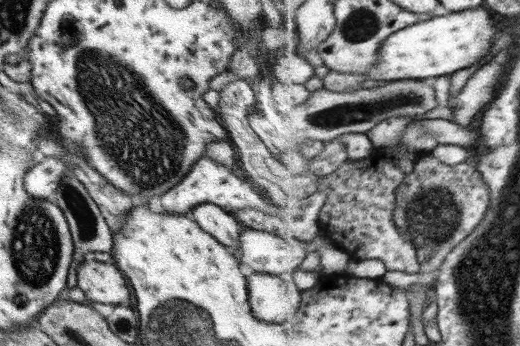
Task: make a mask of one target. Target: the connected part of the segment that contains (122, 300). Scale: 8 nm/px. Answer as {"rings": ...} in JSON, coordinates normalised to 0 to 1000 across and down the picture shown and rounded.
{"rings":[[[162,749],[146,772],[146,829],[169,873],[200,896],[213,882],[244,882],[248,873],[240,801],[215,763]]]}

